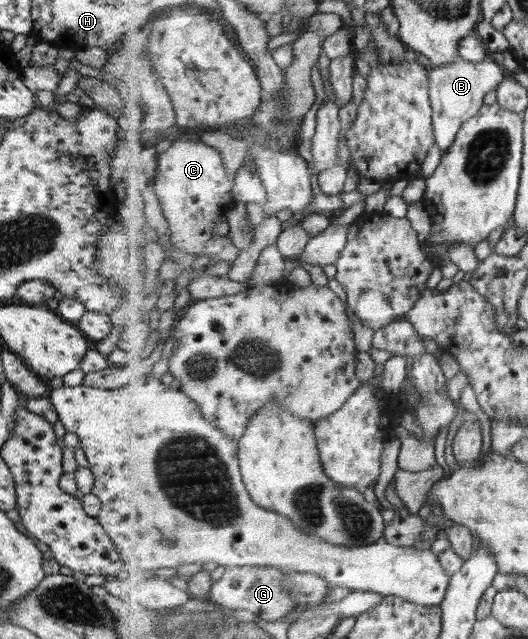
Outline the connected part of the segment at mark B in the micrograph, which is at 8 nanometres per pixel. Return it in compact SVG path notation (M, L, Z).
M458 58L454 63L430 67L430 99L434 108L434 134L443 155L451 148L465 120L473 118L481 110L485 96L510 77L502 65L493 60L478 63Z

